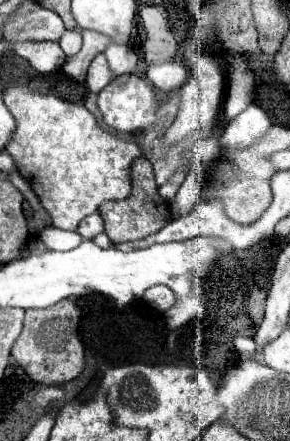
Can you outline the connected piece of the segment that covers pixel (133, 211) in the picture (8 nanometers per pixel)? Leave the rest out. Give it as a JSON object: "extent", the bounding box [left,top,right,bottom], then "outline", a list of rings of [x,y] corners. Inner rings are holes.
{"extent":[99,158,169,244],"outline":[[[145,158],[135,160],[131,166],[131,180],[133,180],[133,194],[129,198],[105,202],[99,208],[99,214],[105,220],[105,234],[111,238],[113,244],[143,240],[169,224],[169,204],[159,196],[159,192],[155,192],[155,174],[151,162]]]}

